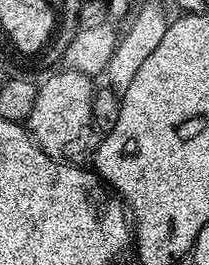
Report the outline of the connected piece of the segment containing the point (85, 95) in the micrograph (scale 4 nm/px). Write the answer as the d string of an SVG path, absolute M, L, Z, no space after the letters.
M69 68L46 76L45 85L38 87L35 106L31 106L29 135L51 158L64 164L84 165L92 161L99 143L99 128L93 119L94 77Z

